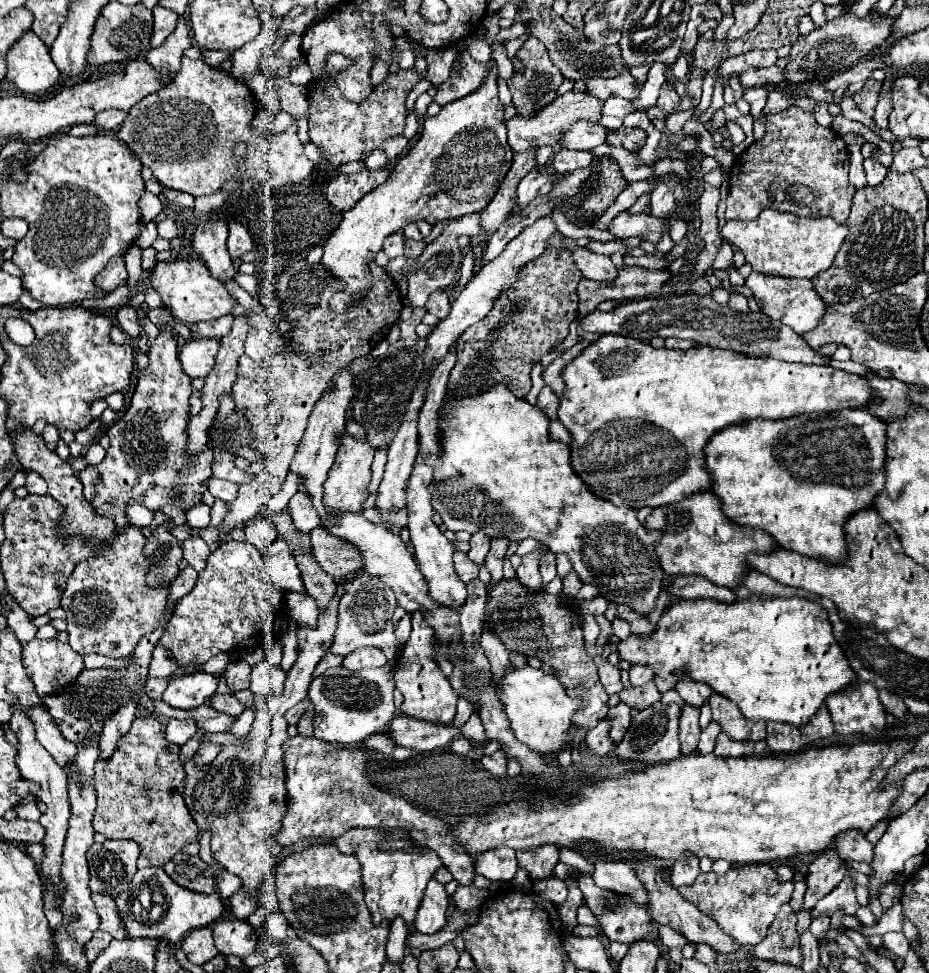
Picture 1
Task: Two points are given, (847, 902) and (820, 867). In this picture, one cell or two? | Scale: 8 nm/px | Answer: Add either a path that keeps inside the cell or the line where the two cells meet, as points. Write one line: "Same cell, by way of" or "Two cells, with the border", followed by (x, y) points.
Two cells, with the border (813, 918), (812, 911), (816, 903), (828, 895), (828, 893), (831, 893), (840, 884), (840, 881), (848, 875)

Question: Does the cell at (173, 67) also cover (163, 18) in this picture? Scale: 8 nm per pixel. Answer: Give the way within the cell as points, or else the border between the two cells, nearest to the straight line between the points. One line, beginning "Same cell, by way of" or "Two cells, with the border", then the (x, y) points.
Two cells, with the border (151, 48), (159, 47), (174, 32), (179, 16)

